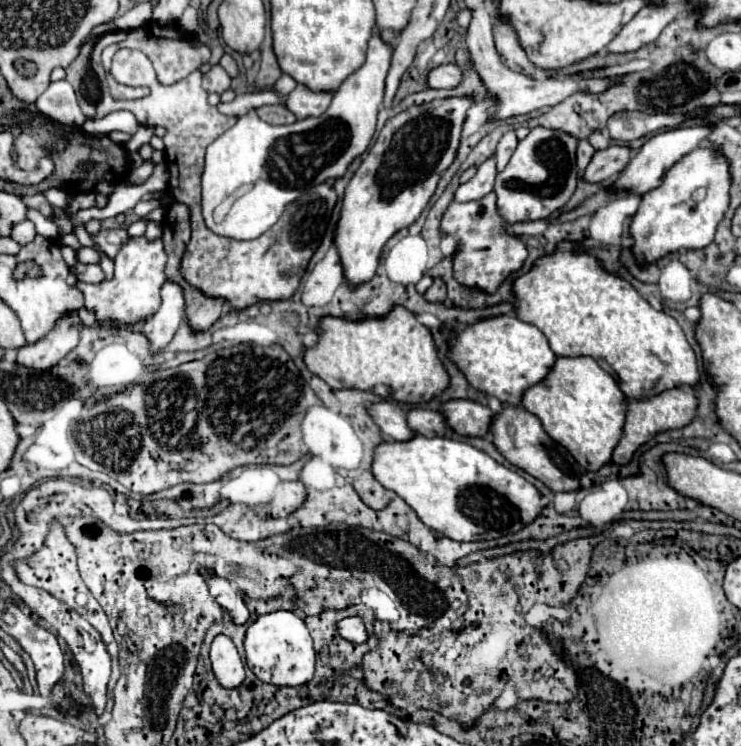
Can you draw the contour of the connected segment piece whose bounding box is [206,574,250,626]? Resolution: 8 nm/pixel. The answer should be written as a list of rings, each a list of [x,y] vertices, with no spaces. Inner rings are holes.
[[[206,574],[208,576],[208,586],[210,586],[210,594],[214,596],[214,600],[220,604],[220,608],[232,618],[234,624],[246,624],[250,620],[250,610],[244,602],[244,598],[240,596],[238,588],[230,582],[226,582],[224,578],[214,578],[214,574]]]

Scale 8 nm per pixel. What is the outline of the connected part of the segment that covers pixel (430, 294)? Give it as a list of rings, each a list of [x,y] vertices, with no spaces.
[[[436,278],[434,284],[428,288],[428,292],[424,294],[424,298],[428,302],[444,302],[446,300],[446,286],[444,286],[444,282],[440,278]]]

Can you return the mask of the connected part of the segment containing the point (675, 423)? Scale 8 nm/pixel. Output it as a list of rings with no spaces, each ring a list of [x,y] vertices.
[[[674,388],[674,390],[666,390],[654,398],[646,398],[642,402],[638,400],[630,400],[630,406],[628,406],[628,412],[626,412],[626,426],[624,426],[624,434],[622,434],[622,440],[618,444],[618,448],[614,450],[614,462],[620,464],[620,466],[626,466],[634,452],[646,444],[650,438],[654,438],[656,434],[660,432],[666,432],[666,430],[678,430],[678,428],[684,428],[688,426],[694,416],[698,412],[698,398],[694,396],[692,390],[686,390],[686,388]]]

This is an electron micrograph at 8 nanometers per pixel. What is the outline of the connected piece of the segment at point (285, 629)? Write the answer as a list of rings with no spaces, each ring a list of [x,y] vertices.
[[[278,610],[260,616],[248,626],[244,646],[248,666],[262,682],[276,686],[300,686],[311,681],[314,676],[316,652],[312,648],[312,638],[306,630],[306,624],[294,612]]]

